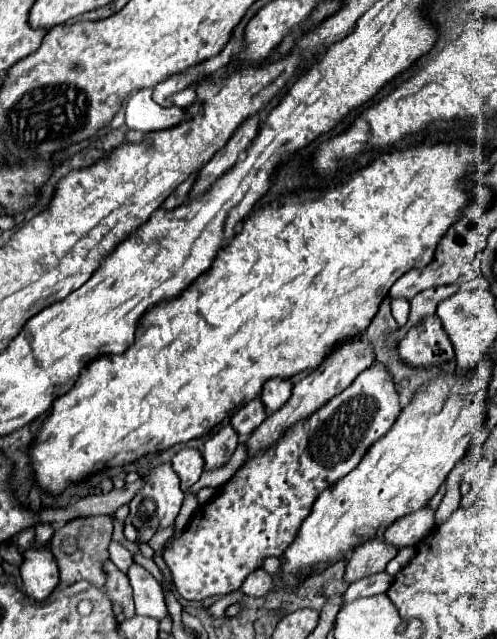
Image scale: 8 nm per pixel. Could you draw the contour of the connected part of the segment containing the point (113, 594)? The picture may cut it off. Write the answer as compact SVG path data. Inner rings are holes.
M111 561L105 563L105 569L107 569L107 595L113 603L119 603L123 607L123 615L127 619L135 617L135 605L133 605L133 593L131 593L131 585L129 585L129 579L127 575L123 575Z

